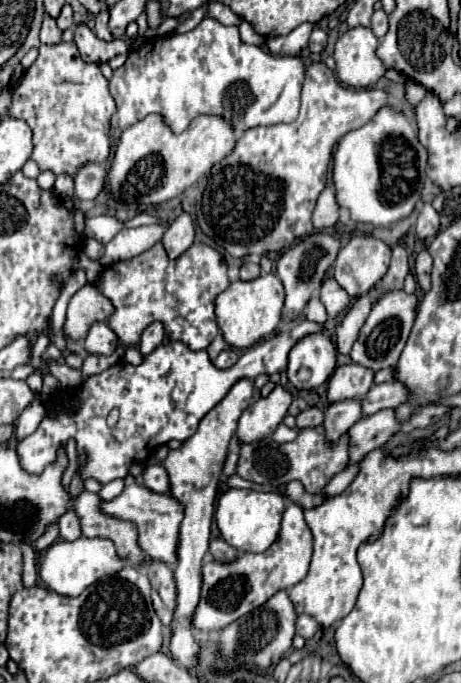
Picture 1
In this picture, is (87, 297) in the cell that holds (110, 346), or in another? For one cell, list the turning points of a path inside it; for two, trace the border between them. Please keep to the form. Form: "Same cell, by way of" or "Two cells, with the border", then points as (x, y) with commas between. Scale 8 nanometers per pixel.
Two cells, with the border (83, 342), (83, 340), (87, 337), (87, 334), (89, 333), (90, 325), (93, 325), (95, 322), (107, 321)

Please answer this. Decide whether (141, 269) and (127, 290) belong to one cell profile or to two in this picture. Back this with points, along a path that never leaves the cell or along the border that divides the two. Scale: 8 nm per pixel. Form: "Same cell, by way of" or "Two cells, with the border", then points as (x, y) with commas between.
Same cell, by way of (128, 282)

